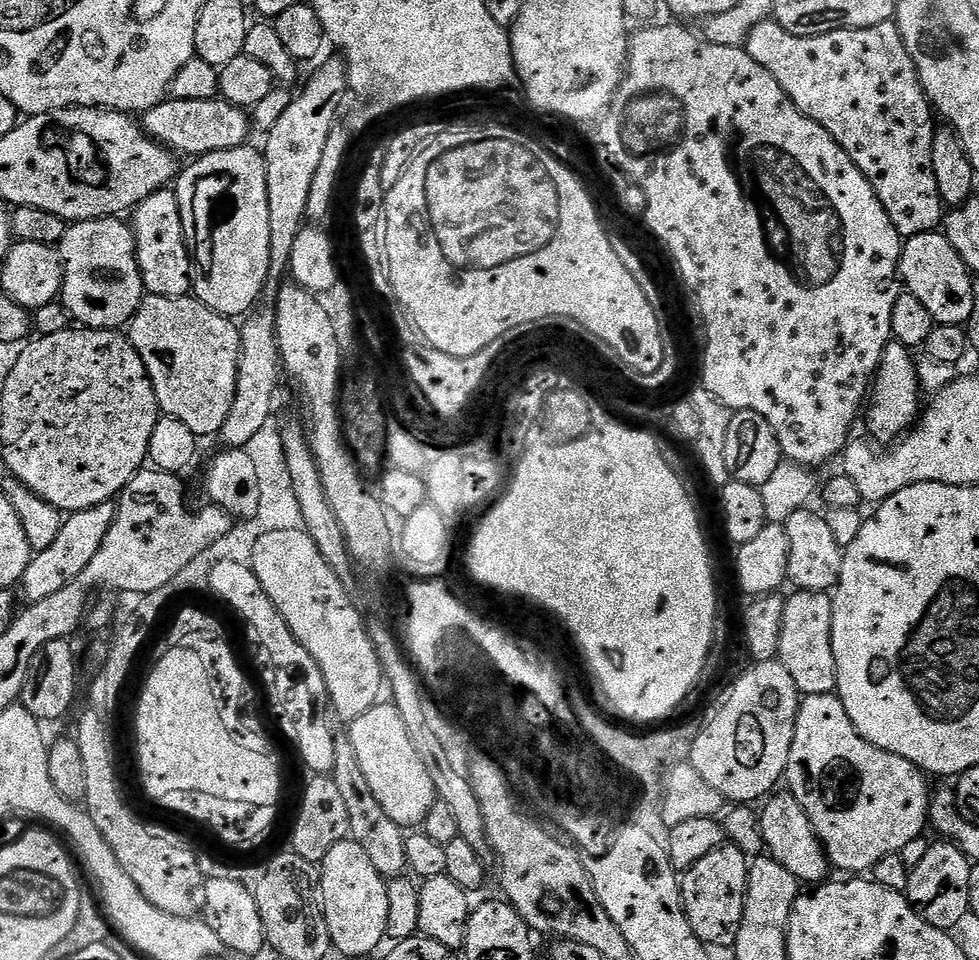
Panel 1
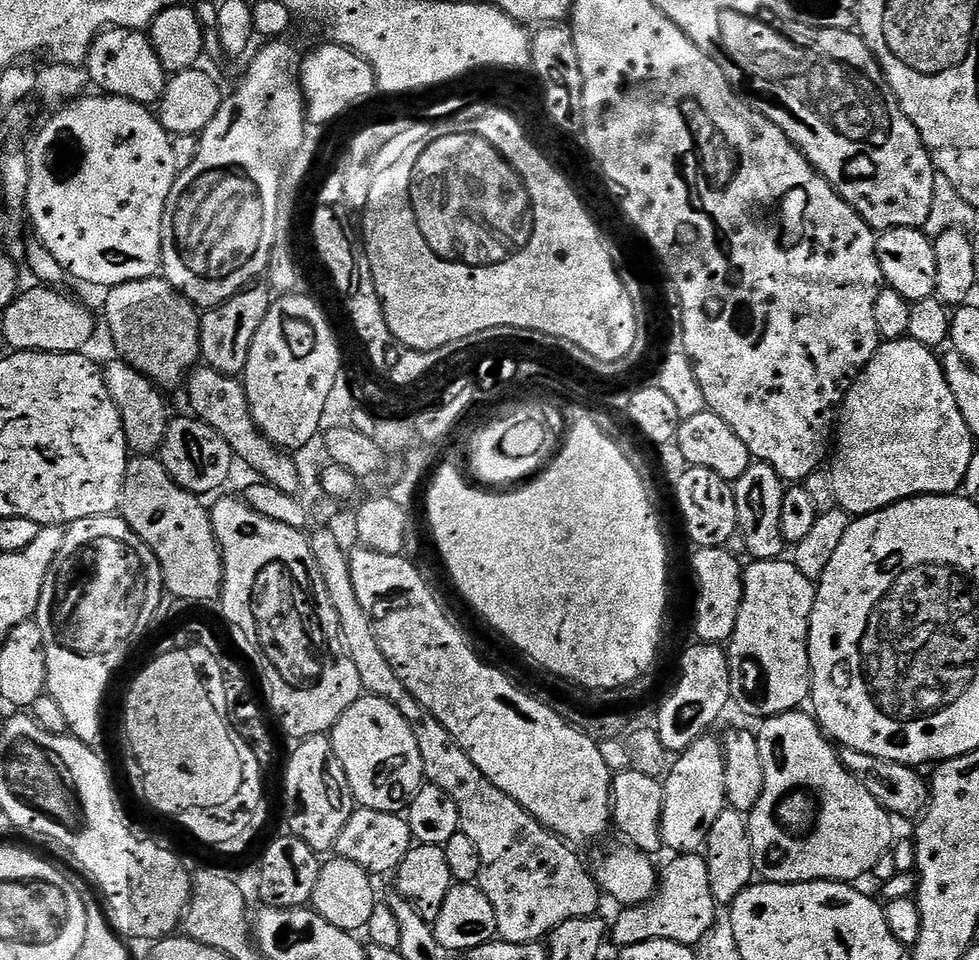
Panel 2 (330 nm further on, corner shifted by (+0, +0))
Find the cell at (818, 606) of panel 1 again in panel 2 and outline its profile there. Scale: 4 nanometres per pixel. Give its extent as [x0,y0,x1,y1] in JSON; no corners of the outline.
[726,558,816,716]

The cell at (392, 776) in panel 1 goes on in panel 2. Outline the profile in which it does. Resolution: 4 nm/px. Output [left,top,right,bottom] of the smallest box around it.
[330,695,426,813]

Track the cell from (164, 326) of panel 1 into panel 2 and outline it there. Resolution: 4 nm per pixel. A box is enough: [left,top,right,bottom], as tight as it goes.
[104,278,200,385]

